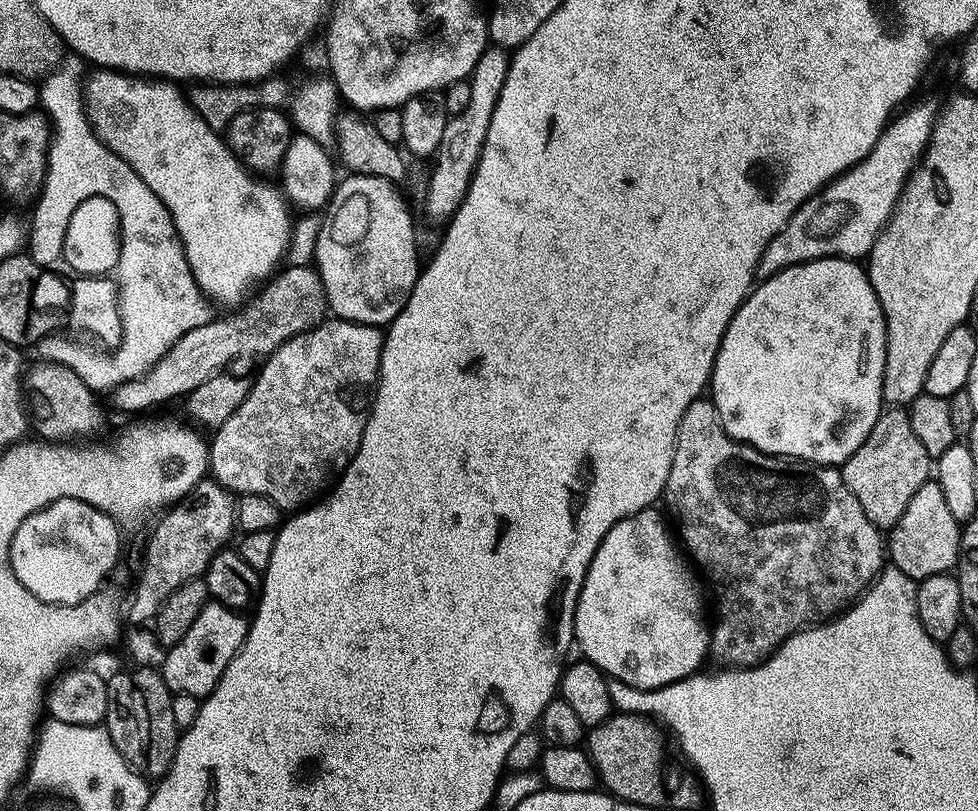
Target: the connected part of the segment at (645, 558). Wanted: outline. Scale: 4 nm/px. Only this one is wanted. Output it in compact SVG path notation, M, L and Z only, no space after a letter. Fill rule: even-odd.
M655 507L644 508L638 514L627 516L613 526L606 538L602 538L576 603L574 640L578 648L584 651L581 652L583 659L596 665L605 676L626 682L631 688L651 685L652 676L664 682L677 675L672 665L671 644L676 648L688 648L691 644L700 644L703 640L705 643L706 640L706 628L700 625L704 620L704 604L700 601L700 588L696 585L697 573L684 565L685 557L674 536L672 541L664 525L665 517L660 517L656 511Z

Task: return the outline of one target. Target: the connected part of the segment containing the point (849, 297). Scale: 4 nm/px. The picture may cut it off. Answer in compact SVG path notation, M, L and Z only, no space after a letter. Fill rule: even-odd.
M827 256L810 262L795 264L783 268L772 276L761 279L742 301L739 310L730 318L726 334L720 343L716 361L710 377L710 399L712 407L720 416L720 425L724 433L741 444L749 444L771 456L806 460L810 464L821 466L839 466L844 463L870 434L874 422L878 422L884 403L884 367L886 366L886 342L888 341L888 323L884 320L884 311L874 294L867 271L857 261L843 260L840 256Z

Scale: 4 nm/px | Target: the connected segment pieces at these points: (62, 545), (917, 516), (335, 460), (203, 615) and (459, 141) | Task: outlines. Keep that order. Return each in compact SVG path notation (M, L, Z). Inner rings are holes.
M76 498L56 499L34 515L28 515L11 539L10 562L18 582L40 601L56 605L76 605L95 595L104 577L120 554L120 526L102 511Z
M929 482L918 486L918 494L910 498L910 506L902 510L902 518L898 518L887 537L886 552L891 567L902 570L902 574L917 582L951 573L960 558L961 527L961 521L950 514L939 484Z
M332 318L318 325L317 328L306 330L302 334L290 338L282 346L278 346L278 350L274 350L274 354L270 354L255 373L252 388L246 394L242 406L238 406L238 410L234 410L234 414L230 414L230 418L226 418L226 422L222 422L222 426L215 429L213 436L216 437L211 437L208 453L211 479L232 494L245 496L258 494L270 498L281 510L300 510L309 502L315 501L333 481L348 469L348 463L356 456L358 446L362 442L362 434L366 430L368 413L372 411L372 397L376 391L376 381L380 378L380 347L383 344L384 332L379 327Z
M215 602L205 604L198 618L194 618L194 626L186 630L184 637L174 647L163 653L164 665L159 665L158 671L172 693L207 698L216 689L226 666L230 666L236 651L248 637L249 621L240 616L243 615L235 608Z
M494 46L486 48L483 57L475 64L469 76L470 102L466 110L457 116L449 116L446 130L442 133L442 142L438 146L431 161L432 173L428 176L428 189L424 192L424 204L428 212L436 220L447 221L456 208L464 201L468 183L472 180L472 171L482 154L482 146L486 142L486 130L490 128L490 118L494 118L494 106L502 94L506 74L510 63L509 53L505 49Z

